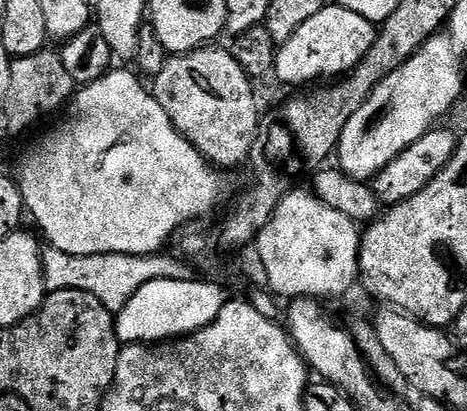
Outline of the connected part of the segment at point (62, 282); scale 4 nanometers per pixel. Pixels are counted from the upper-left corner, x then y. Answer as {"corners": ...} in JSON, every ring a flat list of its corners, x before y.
{"corners":[[49,248,42,253,41,263,45,273,45,289,78,290,79,292,91,292,108,310,114,312,122,310,143,288,143,284,151,284,151,280,160,278,183,278,187,270,180,262,182,259,168,258,168,253,156,254,92,254,91,256,71,256,67,252]]}

